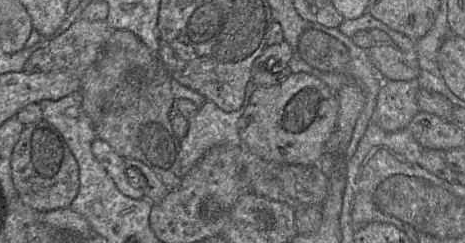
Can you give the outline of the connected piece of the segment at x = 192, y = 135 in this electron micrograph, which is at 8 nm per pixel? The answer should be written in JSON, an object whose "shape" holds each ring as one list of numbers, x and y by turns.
{"shape":[[249,80,245,87,244,100,242,105,235,111,224,112,210,100,205,100,204,104,197,109,196,114,188,120,188,130,185,137,180,141,180,164,183,173,188,170,212,147,217,145,242,146,242,141,238,134,237,123,243,114,249,98,255,89,254,83]]}

